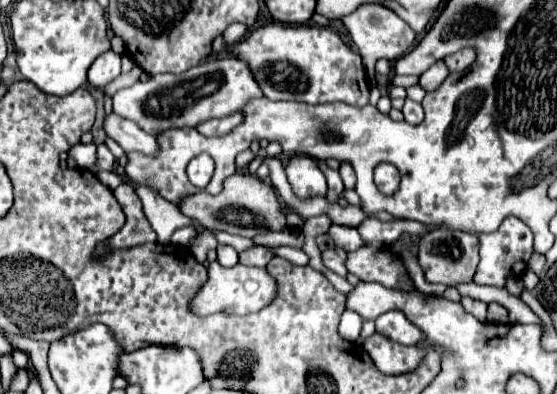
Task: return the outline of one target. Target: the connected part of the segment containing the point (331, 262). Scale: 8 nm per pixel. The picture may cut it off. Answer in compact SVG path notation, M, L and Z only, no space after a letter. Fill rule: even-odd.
M336 248L336 255L329 257L326 254L322 257L323 264L330 270L334 271L341 277L346 277L348 271L345 267L345 261L347 258L347 252L341 248Z

